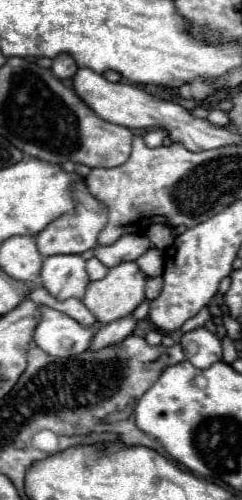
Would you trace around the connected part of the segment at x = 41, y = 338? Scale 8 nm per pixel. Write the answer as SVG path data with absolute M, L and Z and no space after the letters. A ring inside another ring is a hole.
M43 307L41 323L35 329L33 339L49 355L75 357L87 351L99 329L101 329L99 321L95 321L91 327L85 327L71 319L69 315L63 315L61 311Z

